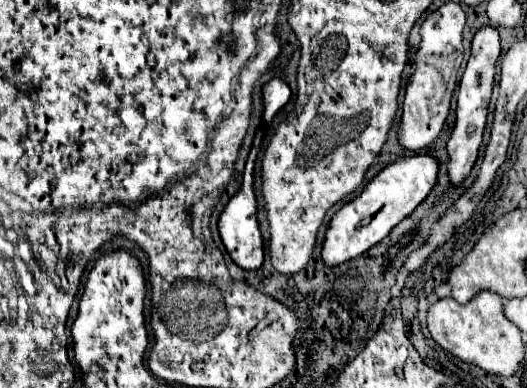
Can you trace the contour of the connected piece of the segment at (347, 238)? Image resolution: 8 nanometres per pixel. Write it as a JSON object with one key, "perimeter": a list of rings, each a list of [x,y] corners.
{"perimeter":[[[432,154],[402,156],[396,162],[382,168],[352,202],[344,204],[332,216],[322,248],[324,262],[328,266],[342,264],[378,244],[382,238],[390,234],[390,230],[398,222],[402,222],[428,196],[436,180],[438,180],[438,160]]]}

